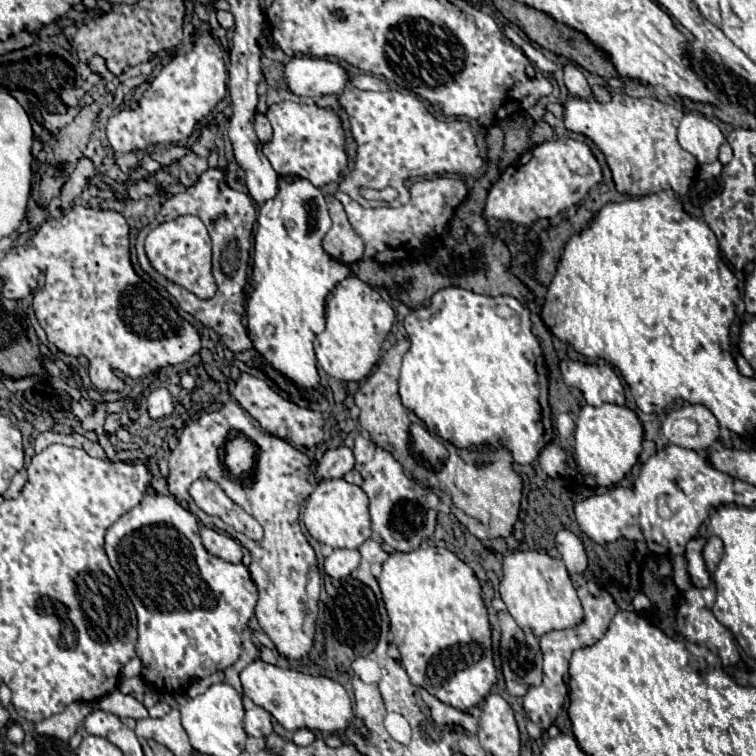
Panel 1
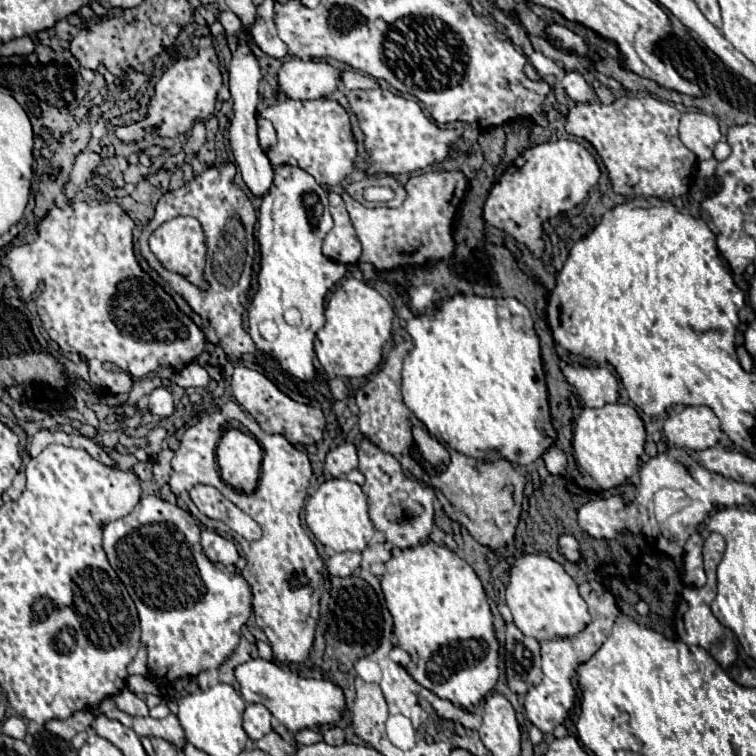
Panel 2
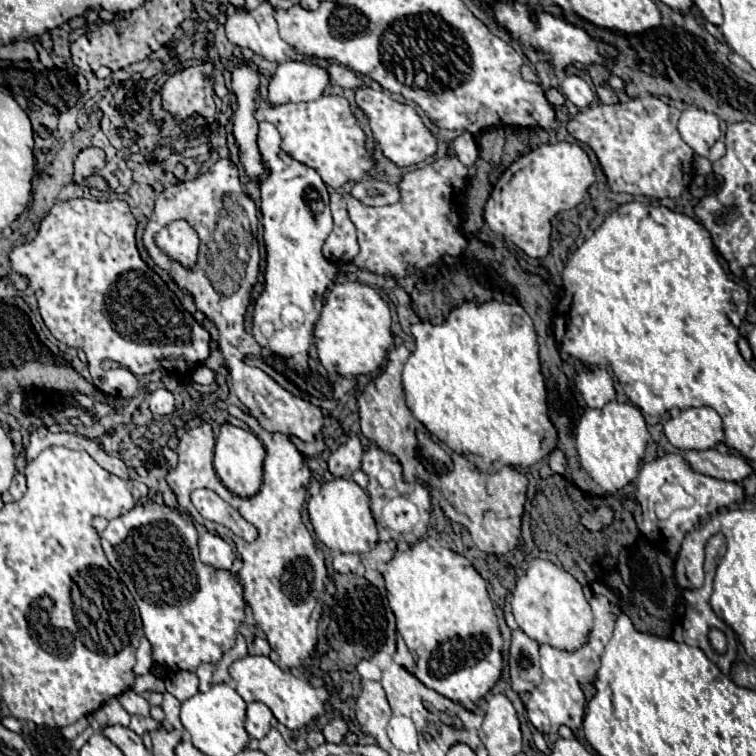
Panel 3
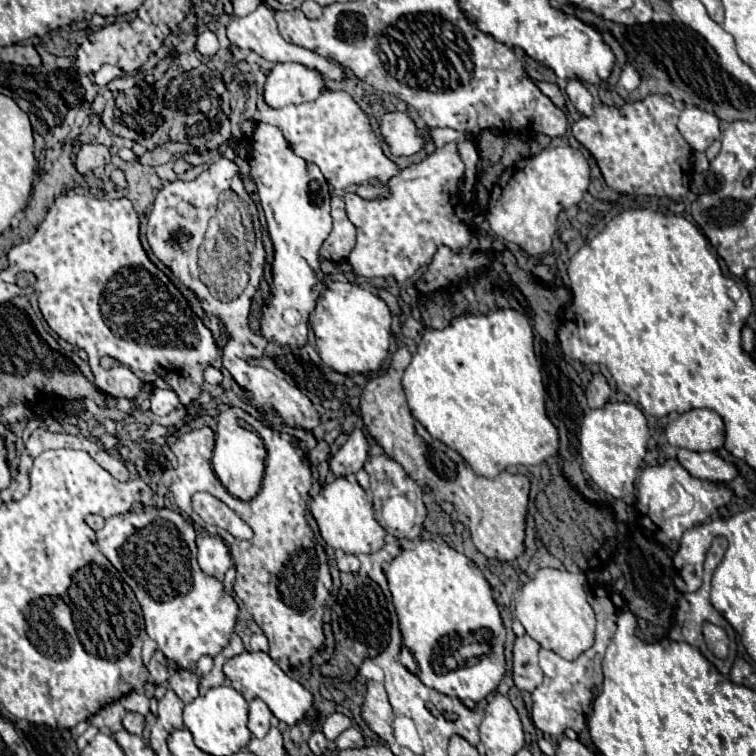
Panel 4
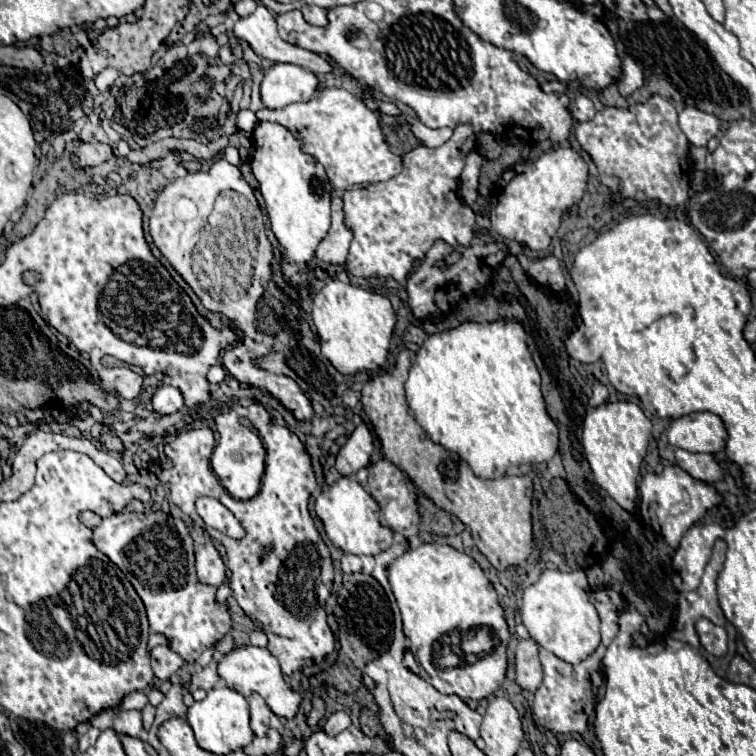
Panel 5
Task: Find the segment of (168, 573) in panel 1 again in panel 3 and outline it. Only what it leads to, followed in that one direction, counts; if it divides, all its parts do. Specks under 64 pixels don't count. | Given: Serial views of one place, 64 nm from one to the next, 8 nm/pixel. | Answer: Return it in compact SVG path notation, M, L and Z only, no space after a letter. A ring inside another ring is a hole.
M154 502L136 504L128 514L118 516L108 522L106 530L100 534L102 550L118 572L120 580L132 592L140 616L144 622L144 634L152 642L154 664L162 664L168 672L188 670L196 672L198 664L210 662L216 664L222 654L232 648L236 630L244 620L244 598L242 586L236 576L226 570L214 570L200 562L198 556L198 532L188 514L182 514L176 508L158 506Z

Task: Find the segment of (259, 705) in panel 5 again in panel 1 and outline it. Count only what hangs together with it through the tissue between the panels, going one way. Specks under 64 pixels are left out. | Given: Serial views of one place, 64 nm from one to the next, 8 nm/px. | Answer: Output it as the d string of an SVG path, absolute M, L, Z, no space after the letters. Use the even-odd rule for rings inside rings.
M252 706L244 716L244 730L248 736L266 738L272 734L272 716L264 708Z

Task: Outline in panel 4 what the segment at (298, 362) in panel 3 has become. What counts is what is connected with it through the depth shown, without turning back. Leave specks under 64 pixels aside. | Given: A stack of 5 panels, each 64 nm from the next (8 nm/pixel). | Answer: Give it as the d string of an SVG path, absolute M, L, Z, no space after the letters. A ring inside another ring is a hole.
M258 124L252 134L252 178L258 184L260 202L268 220L268 232L274 244L274 280L272 280L272 296L264 306L262 312L262 332L268 340L276 342L278 346L304 346L308 342L308 318L316 306L318 294L324 288L324 274L320 272L318 250L326 236L332 230L332 216L330 216L330 192L328 182L324 180L320 168L316 164L308 164L304 158L296 156L280 132L280 128L272 124Z

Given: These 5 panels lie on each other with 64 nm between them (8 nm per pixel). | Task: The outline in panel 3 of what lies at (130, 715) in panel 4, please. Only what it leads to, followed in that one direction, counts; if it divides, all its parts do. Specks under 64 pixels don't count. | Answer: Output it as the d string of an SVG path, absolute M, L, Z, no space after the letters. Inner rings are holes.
M132 716L130 718L130 730L134 730L138 736L142 736L144 732L150 732L150 730L156 730L160 724L154 720L154 718L144 718L144 716Z

